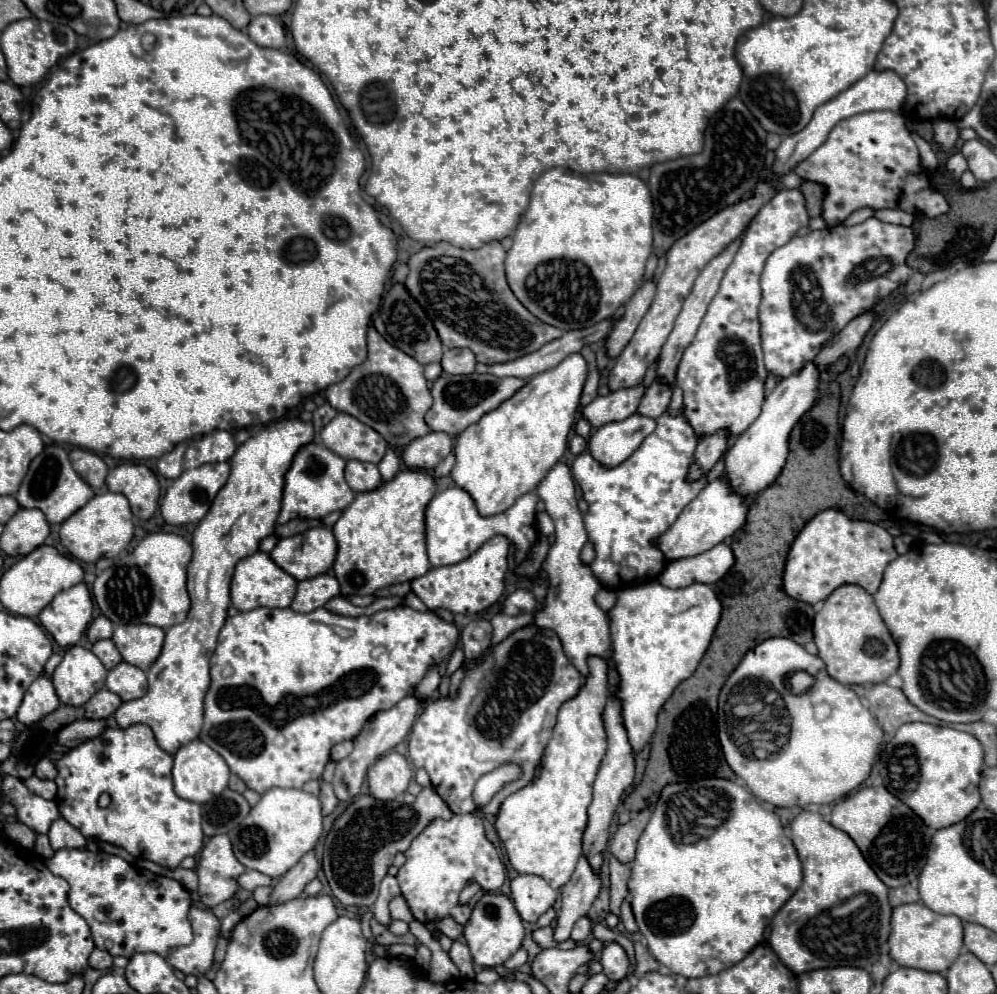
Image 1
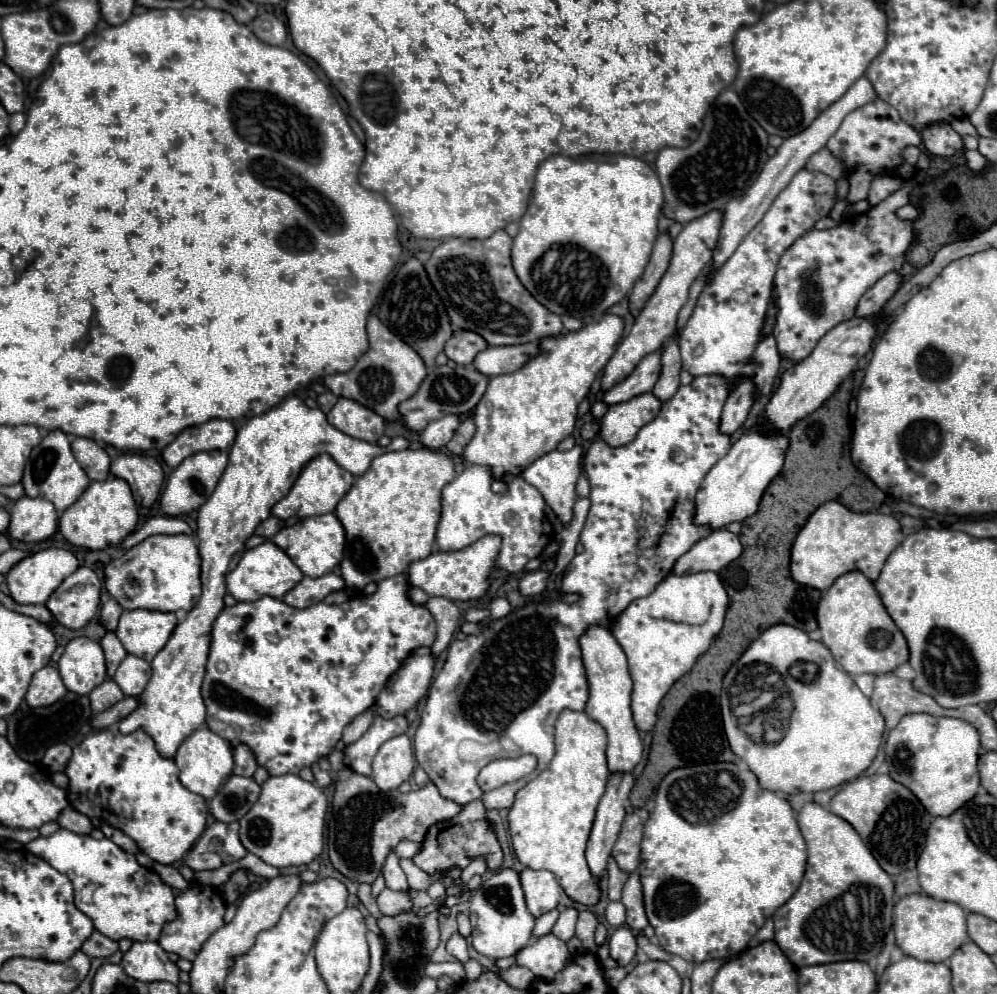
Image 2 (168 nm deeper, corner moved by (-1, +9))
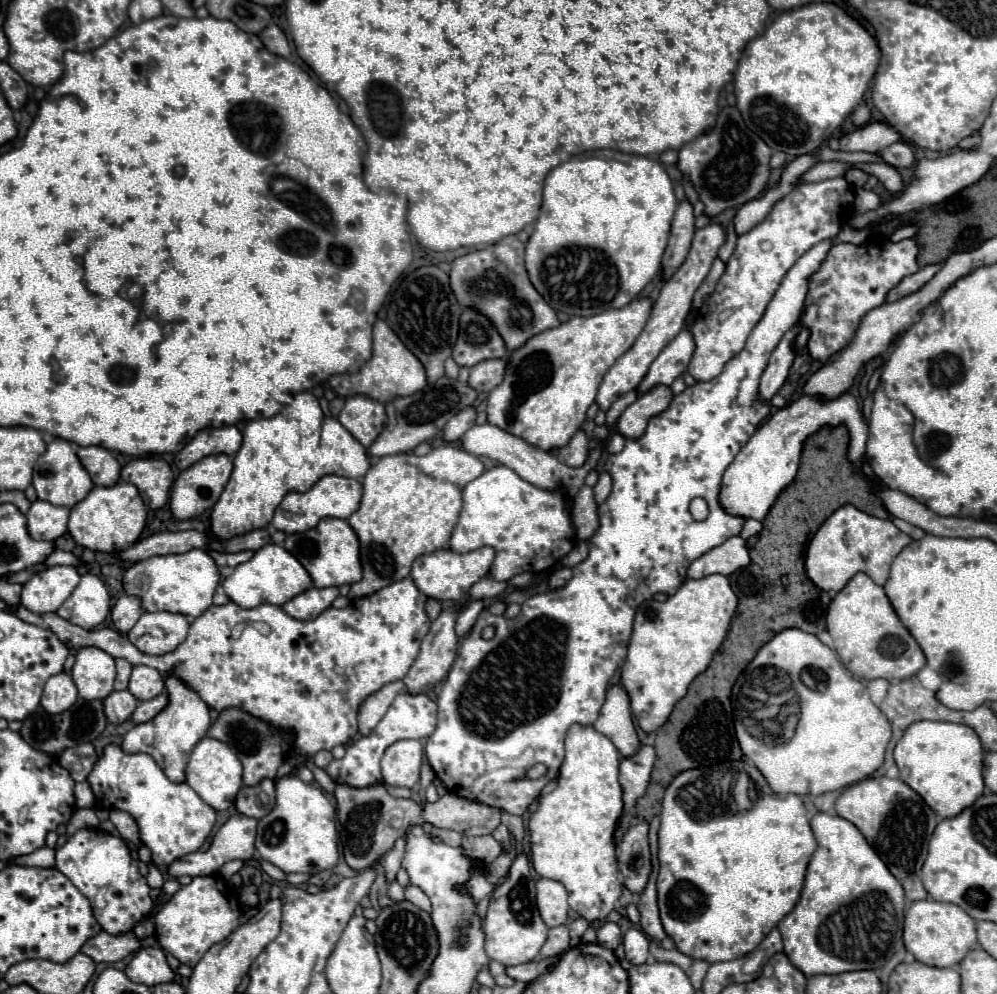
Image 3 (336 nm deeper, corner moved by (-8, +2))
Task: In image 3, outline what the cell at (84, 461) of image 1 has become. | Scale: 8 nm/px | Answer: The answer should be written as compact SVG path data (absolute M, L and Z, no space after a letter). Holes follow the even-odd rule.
M96 445L80 447L78 457L84 469L90 473L94 485L110 487L116 485L116 481L120 479L120 465L112 457L112 453L106 451L104 447L96 447Z

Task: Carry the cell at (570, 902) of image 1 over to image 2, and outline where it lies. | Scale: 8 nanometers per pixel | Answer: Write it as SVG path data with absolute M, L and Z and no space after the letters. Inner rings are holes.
M615 772L607 782L607 790L599 802L593 830L587 844L587 862L595 876L605 872L611 848L621 832L625 818L625 802L635 784L633 772Z

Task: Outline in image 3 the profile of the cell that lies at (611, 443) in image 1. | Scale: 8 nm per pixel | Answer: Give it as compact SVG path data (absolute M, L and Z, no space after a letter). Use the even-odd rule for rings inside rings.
M658 385L650 389L648 393L640 395L632 405L626 407L626 411L618 419L618 433L626 439L640 439L648 427L650 417L658 417L666 411L666 407L672 401L670 387Z

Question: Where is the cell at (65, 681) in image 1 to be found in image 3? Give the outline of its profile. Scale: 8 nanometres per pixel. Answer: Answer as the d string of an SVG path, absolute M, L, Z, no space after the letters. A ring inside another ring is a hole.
M82 647L72 667L72 679L82 699L104 699L114 689L114 657L96 647Z

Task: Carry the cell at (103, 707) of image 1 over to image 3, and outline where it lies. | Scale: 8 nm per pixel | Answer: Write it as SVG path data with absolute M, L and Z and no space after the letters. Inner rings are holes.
M112 691L104 701L104 713L110 723L122 723L130 719L138 701L130 691Z

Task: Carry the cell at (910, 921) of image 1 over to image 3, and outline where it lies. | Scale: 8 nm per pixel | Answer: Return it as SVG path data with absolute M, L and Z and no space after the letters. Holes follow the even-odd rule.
M932 899L914 901L904 917L904 945L920 963L930 967L956 967L970 949L978 947L976 921L962 907L952 903Z

